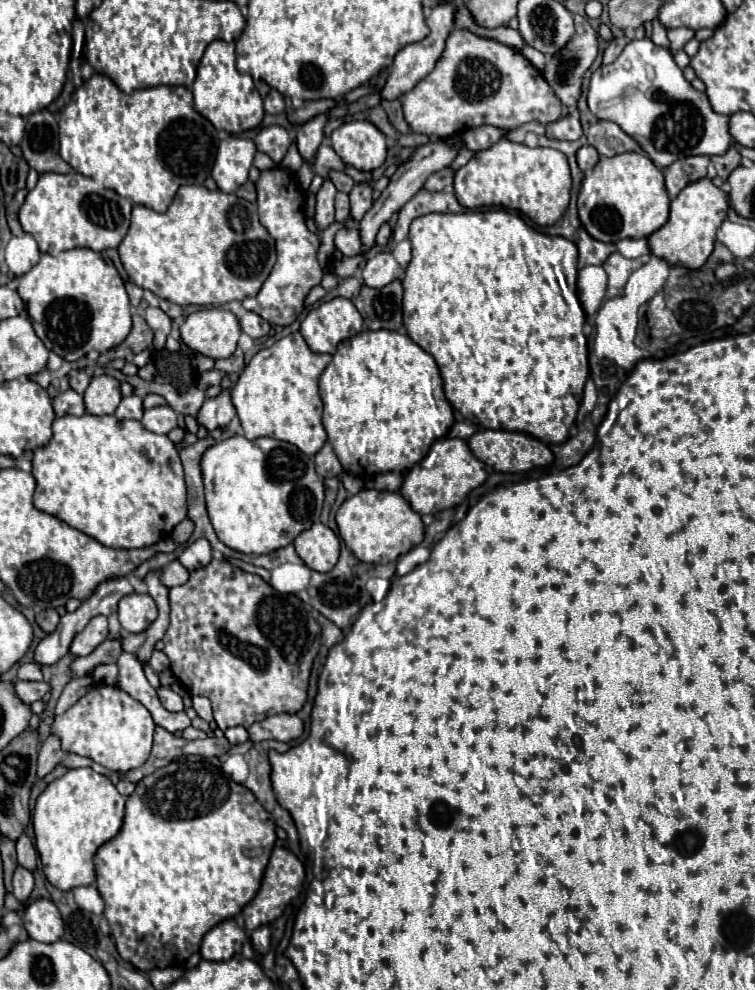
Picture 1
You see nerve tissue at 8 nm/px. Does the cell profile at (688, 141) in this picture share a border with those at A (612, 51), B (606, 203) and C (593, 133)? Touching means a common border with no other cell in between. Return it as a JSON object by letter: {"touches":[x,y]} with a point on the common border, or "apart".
{"A":{"touches":[619,54]},"B":{"touches":[652,162]},"C":{"touches":[625,132]}}

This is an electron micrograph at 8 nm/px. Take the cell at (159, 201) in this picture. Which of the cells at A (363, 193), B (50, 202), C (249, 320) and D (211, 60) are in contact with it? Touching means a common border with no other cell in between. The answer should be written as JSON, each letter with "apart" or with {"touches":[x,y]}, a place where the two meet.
{"A":"apart","B":{"touches":[103,186]},"C":"apart","D":{"touches":[202,114]}}

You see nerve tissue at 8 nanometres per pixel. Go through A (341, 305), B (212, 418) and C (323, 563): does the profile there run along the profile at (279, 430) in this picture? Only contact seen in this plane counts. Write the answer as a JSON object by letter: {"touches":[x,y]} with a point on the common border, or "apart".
{"A":{"touches":[310,348]},"B":{"touches":[231,401]},"C":"apart"}

